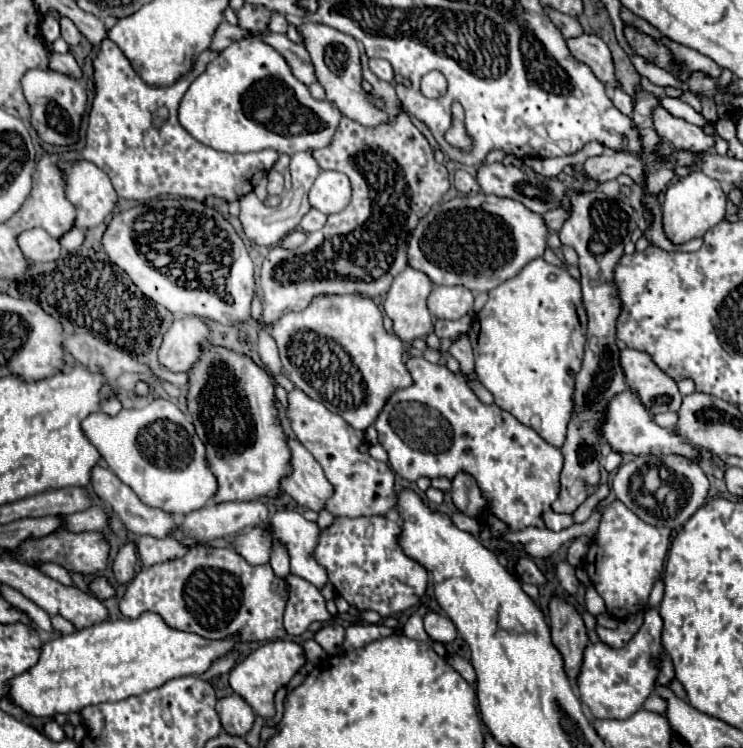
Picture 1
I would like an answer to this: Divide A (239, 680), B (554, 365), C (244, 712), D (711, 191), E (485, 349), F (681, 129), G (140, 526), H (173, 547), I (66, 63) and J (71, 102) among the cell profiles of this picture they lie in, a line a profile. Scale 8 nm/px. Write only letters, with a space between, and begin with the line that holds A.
A
B E
C
D
F
G
H
I
J

